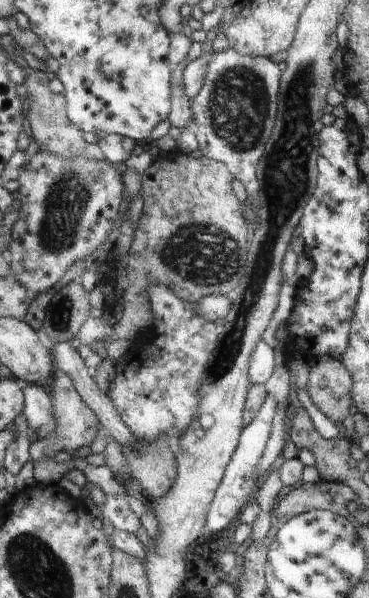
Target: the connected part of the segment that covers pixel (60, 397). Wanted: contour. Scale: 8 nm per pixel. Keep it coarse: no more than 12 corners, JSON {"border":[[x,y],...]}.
{"border":[[66,374],[47,389],[56,427],[36,438],[31,462],[91,447],[100,428]]}

